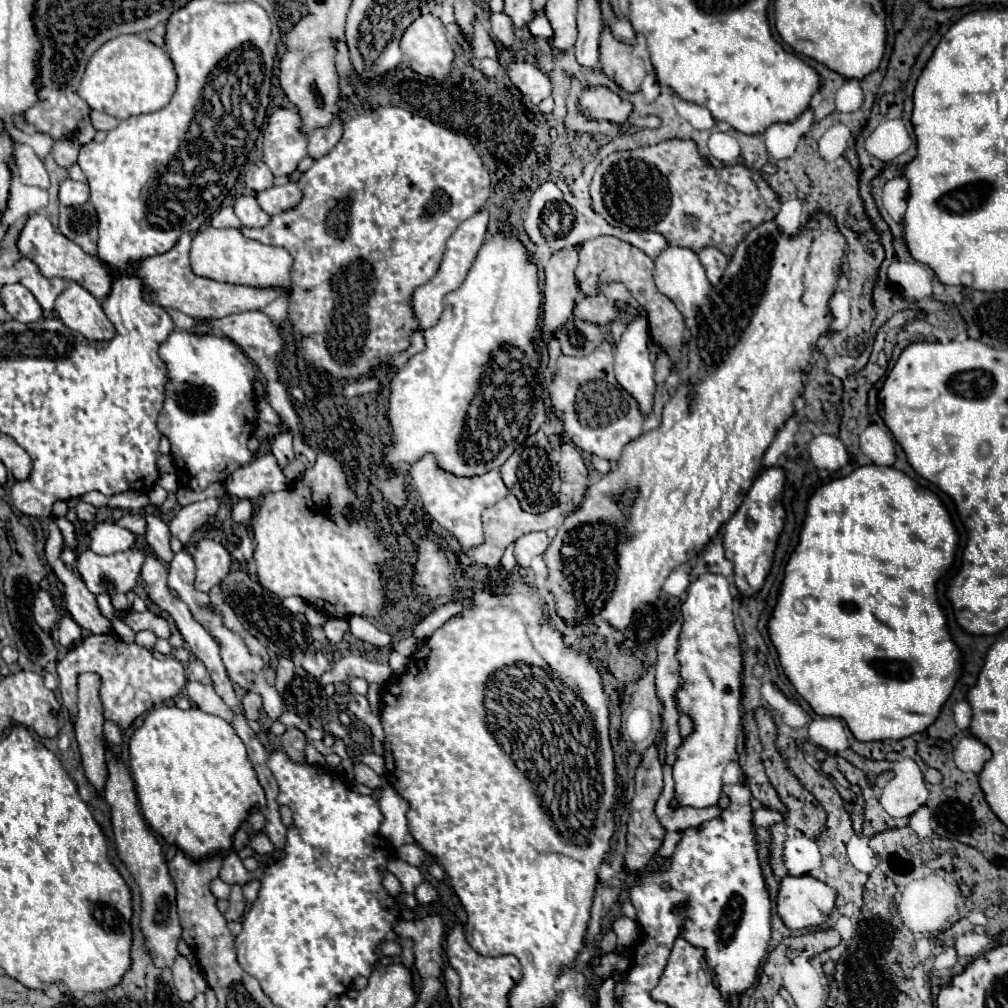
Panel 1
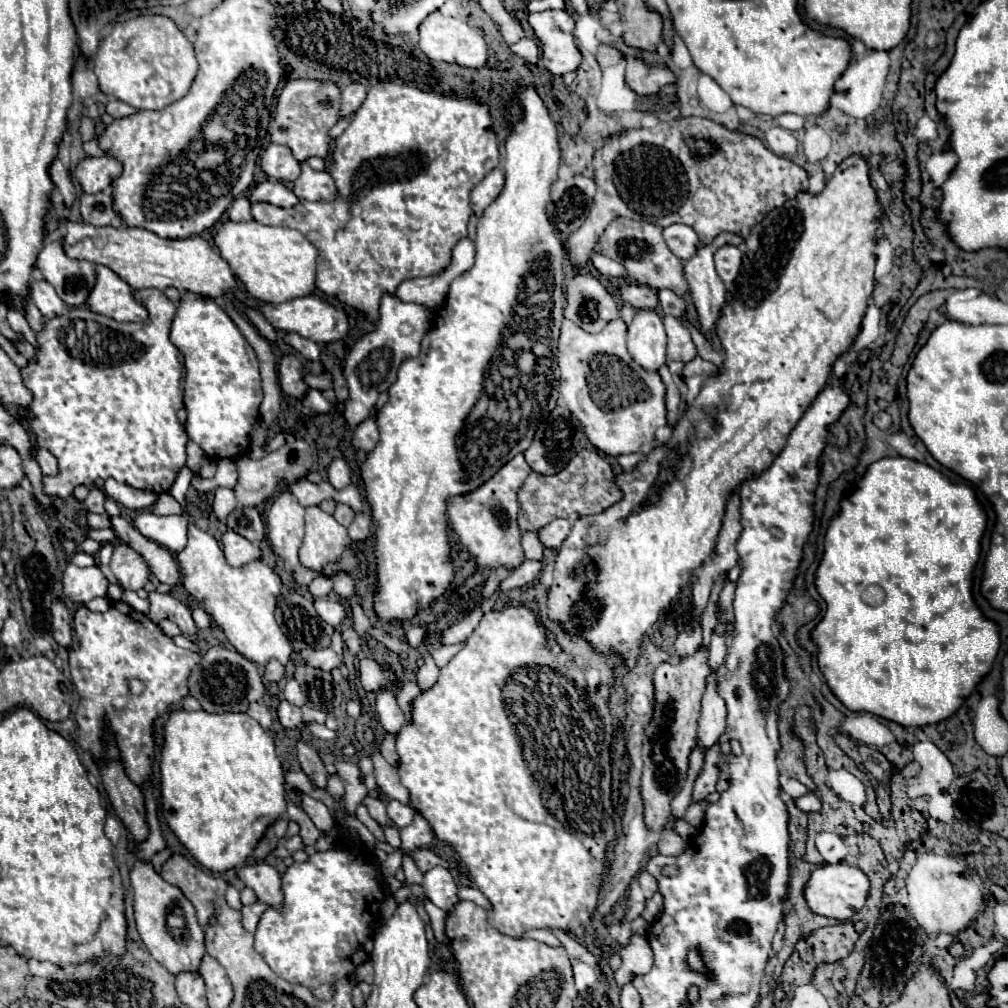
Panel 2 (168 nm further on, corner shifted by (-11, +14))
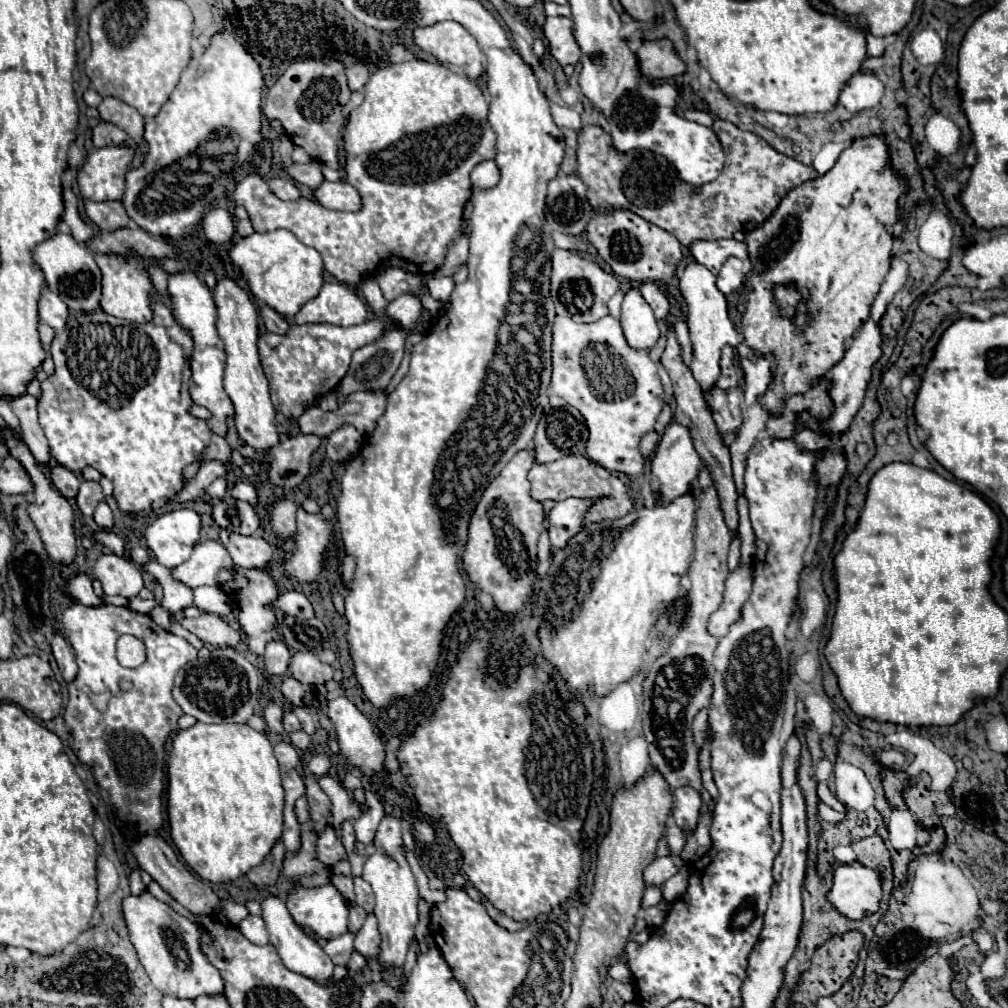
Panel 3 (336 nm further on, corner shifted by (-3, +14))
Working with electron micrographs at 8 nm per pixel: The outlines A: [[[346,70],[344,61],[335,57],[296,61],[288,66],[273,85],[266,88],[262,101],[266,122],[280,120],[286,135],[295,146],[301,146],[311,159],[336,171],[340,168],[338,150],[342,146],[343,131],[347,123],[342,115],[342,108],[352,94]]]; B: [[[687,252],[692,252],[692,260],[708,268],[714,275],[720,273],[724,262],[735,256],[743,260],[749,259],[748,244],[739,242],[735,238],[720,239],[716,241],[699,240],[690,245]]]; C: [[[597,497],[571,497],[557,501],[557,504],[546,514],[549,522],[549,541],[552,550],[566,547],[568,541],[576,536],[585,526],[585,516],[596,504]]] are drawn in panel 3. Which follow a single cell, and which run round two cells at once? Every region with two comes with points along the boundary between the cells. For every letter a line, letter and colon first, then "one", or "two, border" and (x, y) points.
A: one
B: one
C: one

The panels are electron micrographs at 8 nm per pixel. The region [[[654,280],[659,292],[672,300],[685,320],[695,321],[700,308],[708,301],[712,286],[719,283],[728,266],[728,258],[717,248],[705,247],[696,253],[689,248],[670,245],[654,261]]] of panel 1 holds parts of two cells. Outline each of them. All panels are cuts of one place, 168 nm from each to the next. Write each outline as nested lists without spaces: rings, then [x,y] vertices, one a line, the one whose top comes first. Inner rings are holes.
[[[670,245],[659,254],[654,264],[654,280],[659,292],[675,303],[685,320],[690,321],[691,318],[691,321],[695,321],[712,290],[712,284],[707,279],[705,268],[702,267],[697,253],[689,248]]]
[[[705,247],[697,253],[699,261],[701,261],[702,267],[705,268],[707,279],[710,284],[715,286],[719,283],[720,278],[723,277],[724,270],[728,266],[728,258],[724,257],[721,251],[717,248]]]

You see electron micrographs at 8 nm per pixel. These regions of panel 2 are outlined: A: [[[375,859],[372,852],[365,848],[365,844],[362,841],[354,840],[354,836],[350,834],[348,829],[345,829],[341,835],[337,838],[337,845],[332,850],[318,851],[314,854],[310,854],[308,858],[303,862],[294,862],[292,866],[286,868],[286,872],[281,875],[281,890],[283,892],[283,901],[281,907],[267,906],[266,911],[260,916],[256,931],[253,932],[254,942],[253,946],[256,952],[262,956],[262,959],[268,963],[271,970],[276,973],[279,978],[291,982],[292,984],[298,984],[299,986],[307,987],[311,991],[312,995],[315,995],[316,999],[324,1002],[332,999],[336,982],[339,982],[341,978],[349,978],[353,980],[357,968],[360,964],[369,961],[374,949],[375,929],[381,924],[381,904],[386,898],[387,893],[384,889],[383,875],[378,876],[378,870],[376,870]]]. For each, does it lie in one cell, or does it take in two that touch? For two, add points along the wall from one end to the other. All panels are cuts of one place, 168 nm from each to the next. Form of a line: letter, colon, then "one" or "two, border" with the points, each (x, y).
A: one

